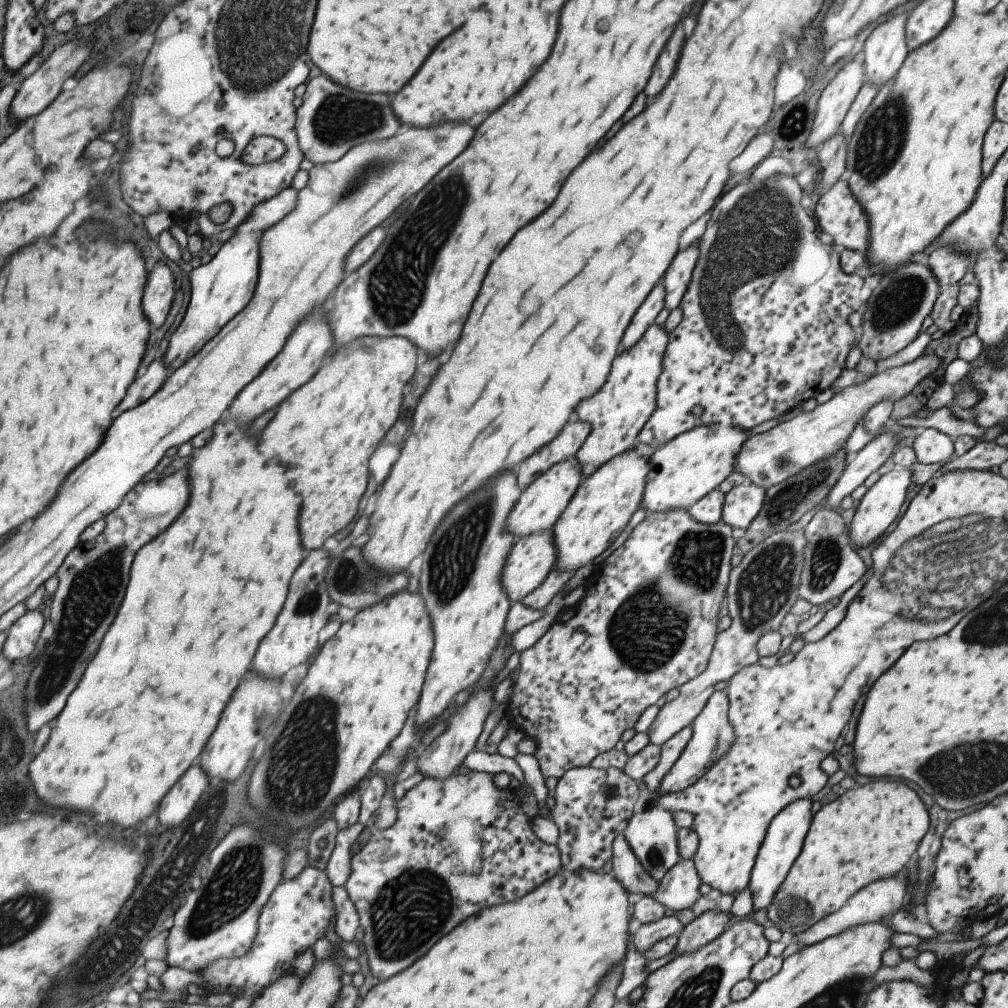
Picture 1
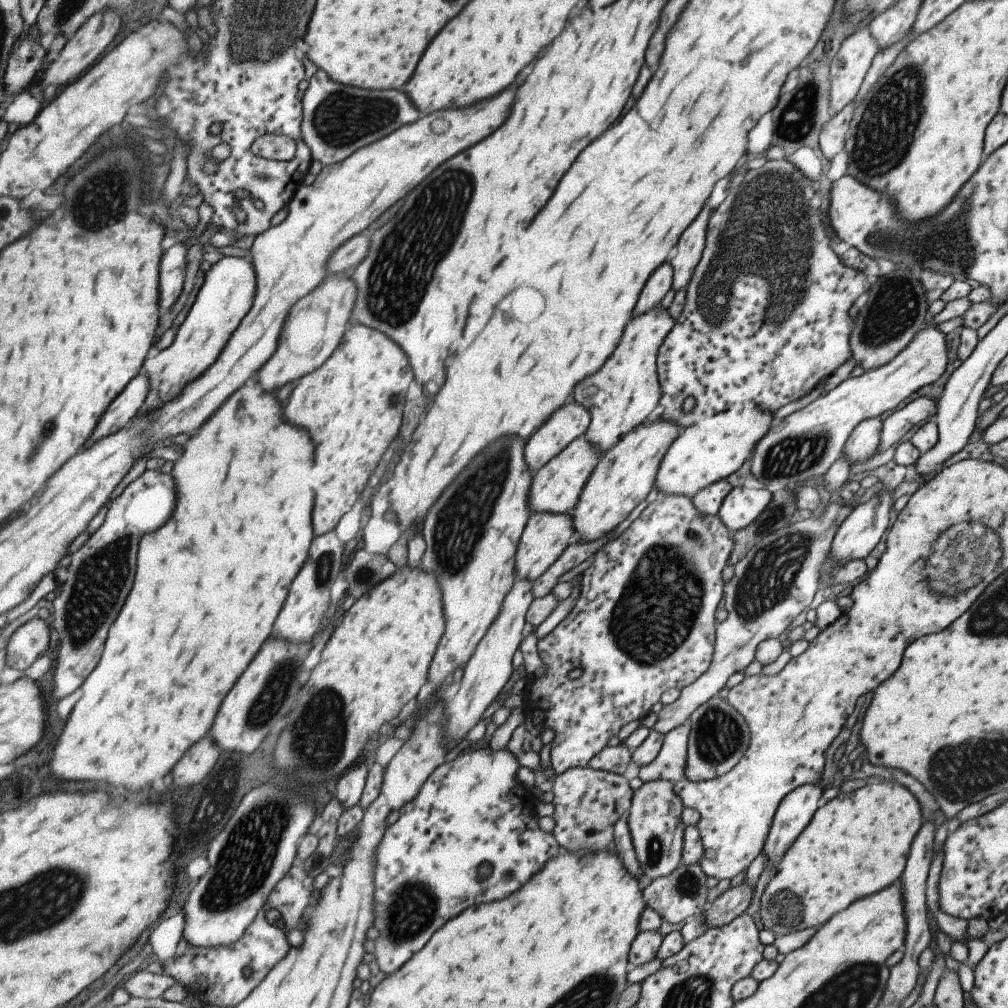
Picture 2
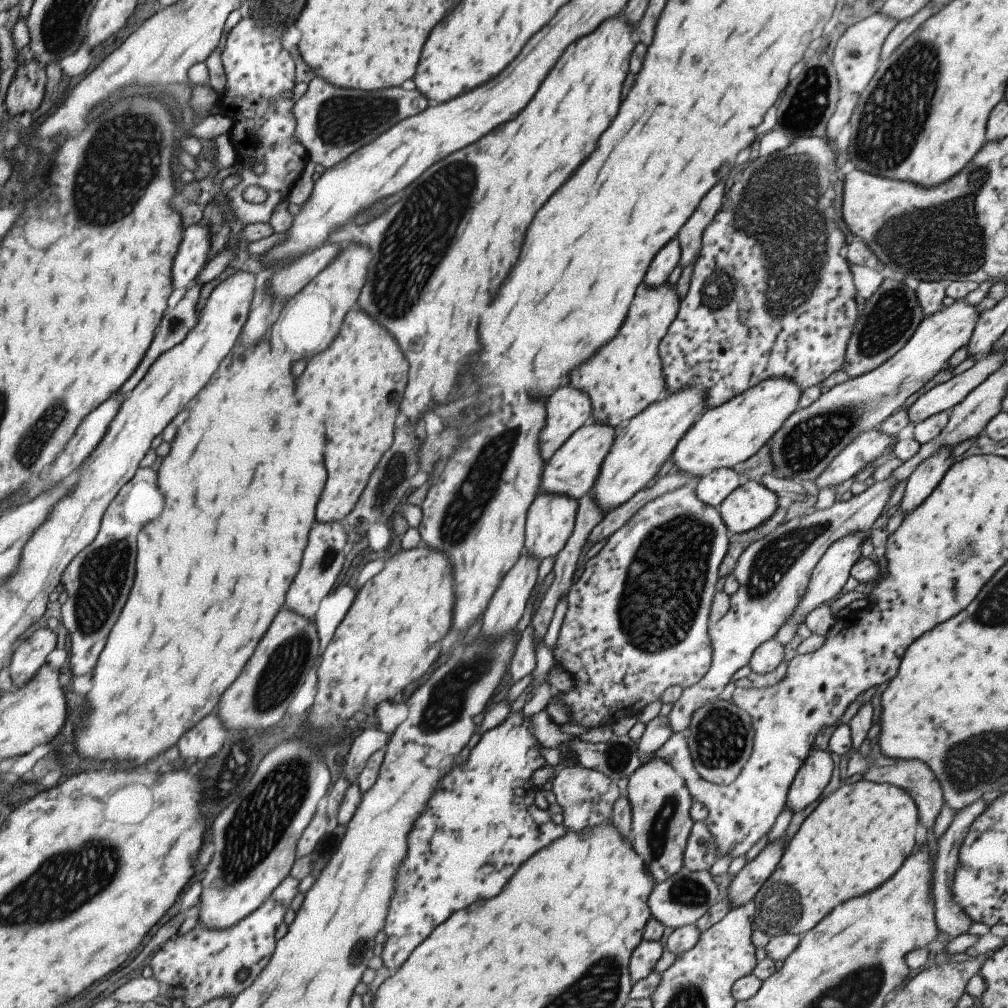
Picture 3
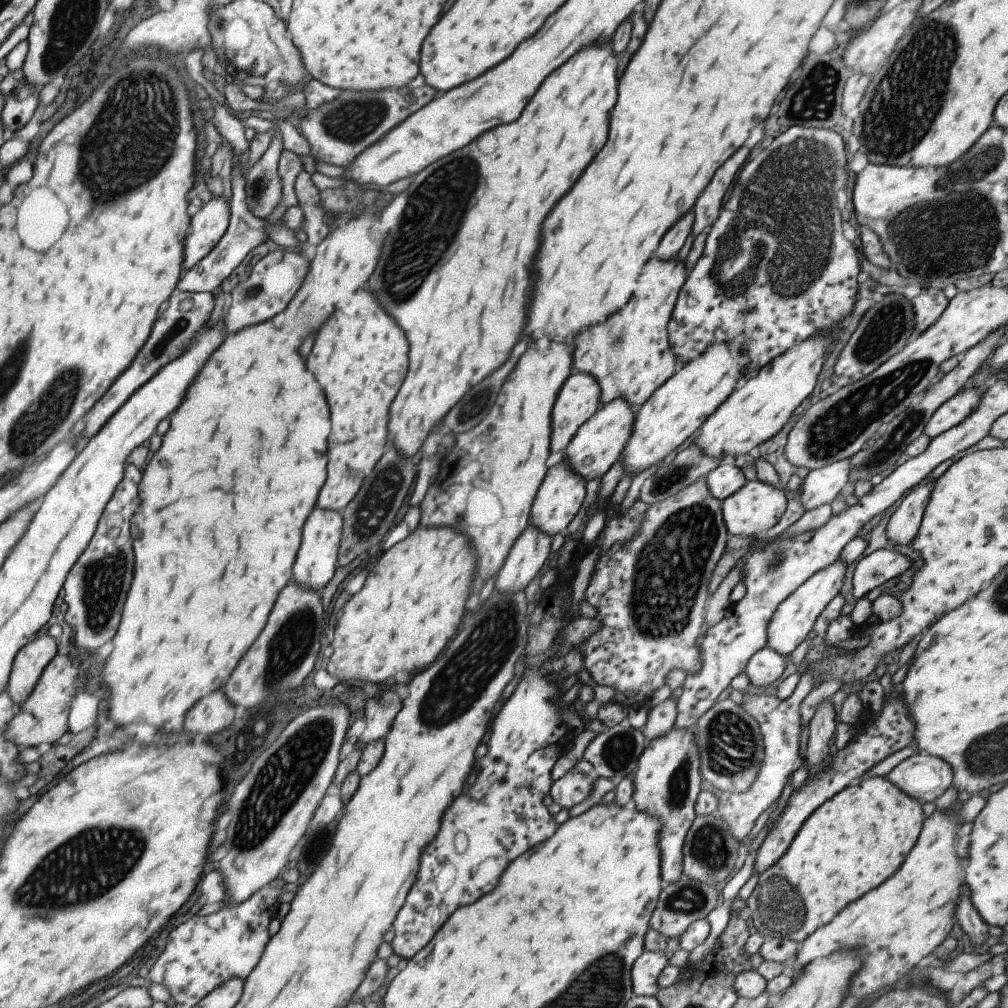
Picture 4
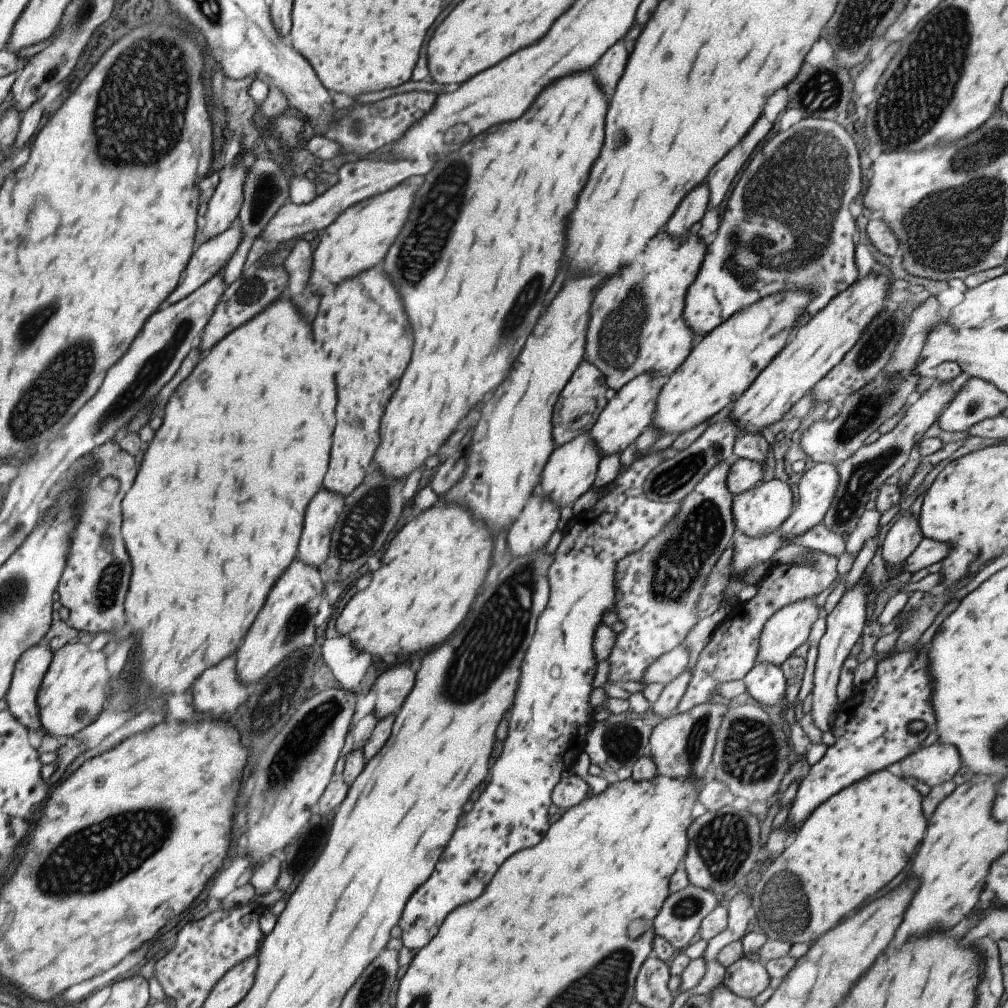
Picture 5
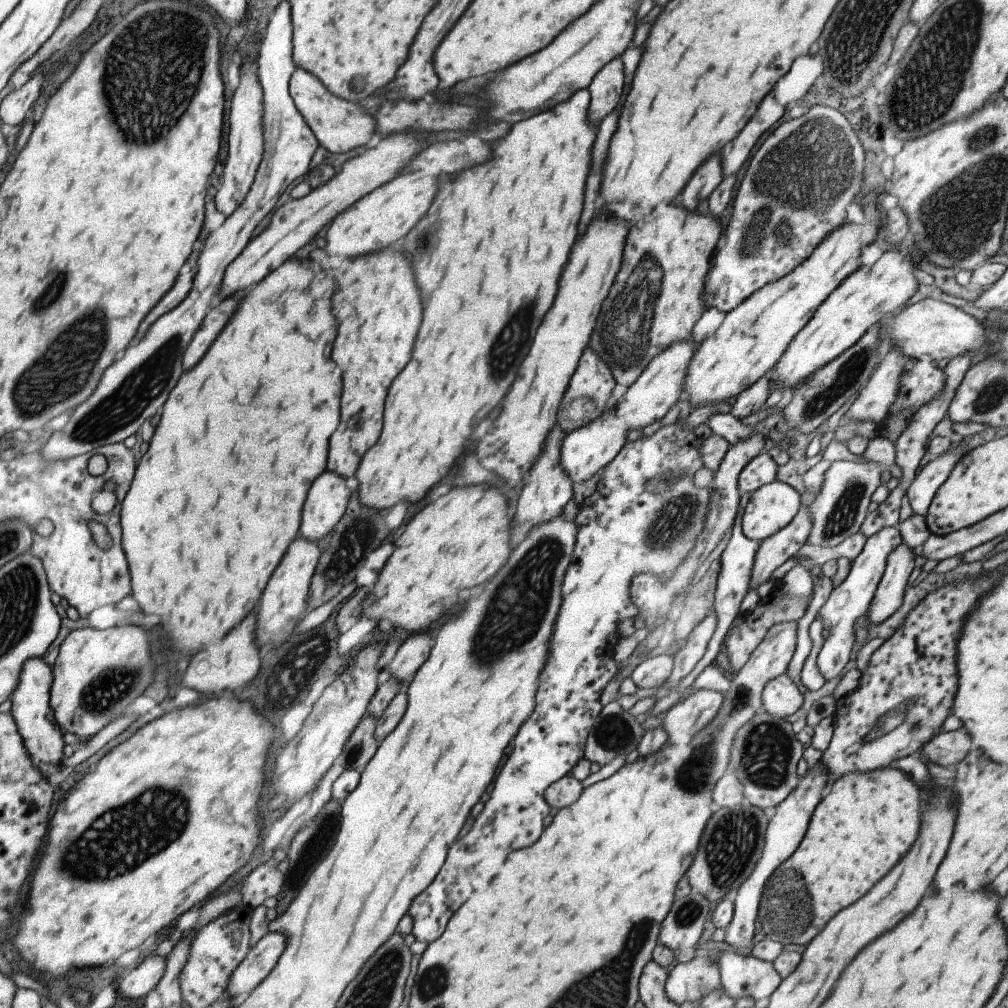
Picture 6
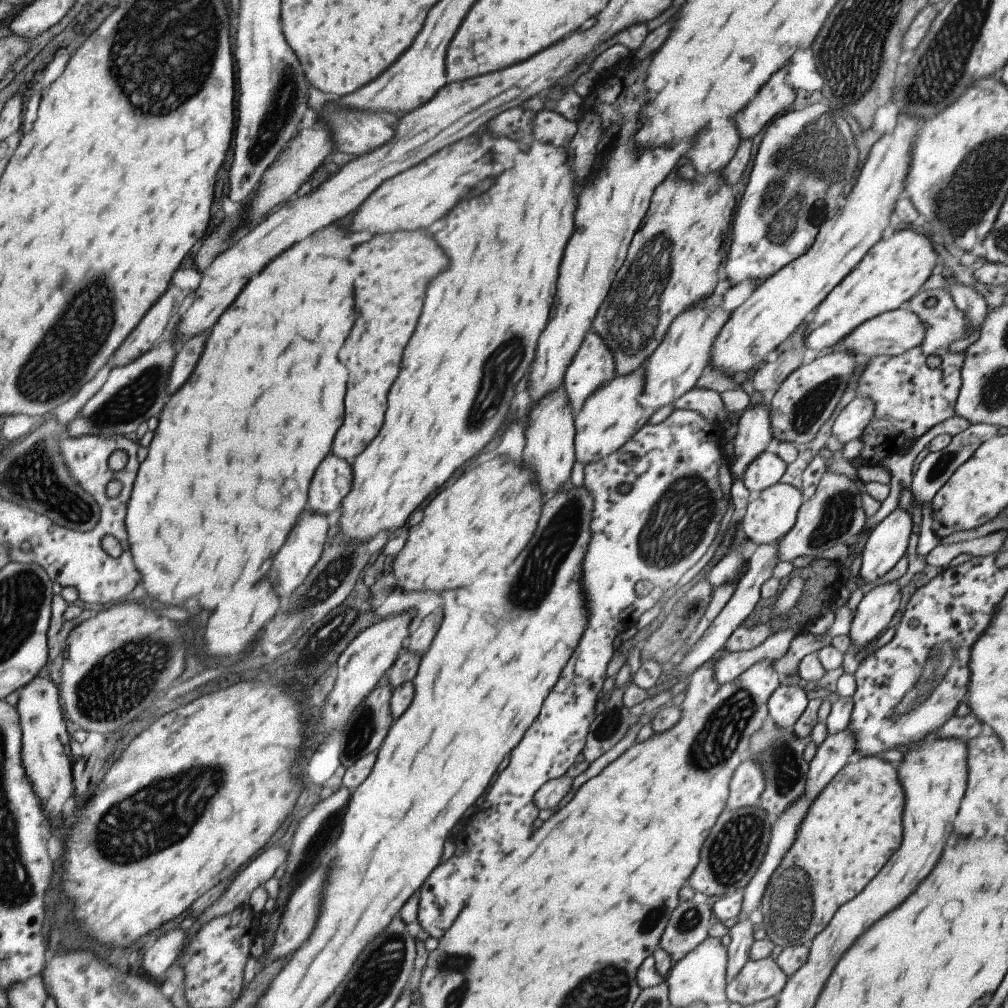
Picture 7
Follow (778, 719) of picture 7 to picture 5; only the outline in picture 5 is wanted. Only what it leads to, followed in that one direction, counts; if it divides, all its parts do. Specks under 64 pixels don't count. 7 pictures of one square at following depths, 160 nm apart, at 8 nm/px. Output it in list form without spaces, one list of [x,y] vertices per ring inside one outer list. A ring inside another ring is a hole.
[[[767,662],[756,664],[742,679],[746,692],[762,707],[783,705],[785,695],[785,680],[779,666]]]

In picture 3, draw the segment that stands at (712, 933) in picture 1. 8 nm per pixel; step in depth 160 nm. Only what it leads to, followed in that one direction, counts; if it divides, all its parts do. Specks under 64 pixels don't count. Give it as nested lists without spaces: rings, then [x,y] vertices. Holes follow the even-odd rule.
[[[781,838],[768,842],[752,860],[744,864],[729,885],[726,898],[731,899],[730,909],[753,900],[754,894],[777,866],[785,846]]]

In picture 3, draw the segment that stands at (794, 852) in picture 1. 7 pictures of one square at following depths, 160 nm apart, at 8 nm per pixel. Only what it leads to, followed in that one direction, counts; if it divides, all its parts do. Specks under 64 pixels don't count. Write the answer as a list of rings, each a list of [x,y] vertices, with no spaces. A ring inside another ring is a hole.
[[[816,747],[807,753],[786,796],[785,805],[794,812],[817,800],[833,772],[829,753]]]

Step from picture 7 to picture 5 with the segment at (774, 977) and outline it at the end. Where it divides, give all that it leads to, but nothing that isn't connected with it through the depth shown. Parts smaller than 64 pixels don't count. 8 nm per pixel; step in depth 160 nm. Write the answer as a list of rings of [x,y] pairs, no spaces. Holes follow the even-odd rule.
[[[742,956],[729,967],[725,967],[725,975],[721,984],[737,997],[754,999],[772,982],[763,964],[751,962]]]

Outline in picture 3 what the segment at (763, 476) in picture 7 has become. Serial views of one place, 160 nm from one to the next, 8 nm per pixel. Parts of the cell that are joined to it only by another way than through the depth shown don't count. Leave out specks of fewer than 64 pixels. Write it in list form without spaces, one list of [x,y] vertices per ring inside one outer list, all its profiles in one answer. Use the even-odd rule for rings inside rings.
[[[721,467],[709,472],[692,485],[696,497],[703,503],[717,508],[718,504],[740,485],[734,469]]]

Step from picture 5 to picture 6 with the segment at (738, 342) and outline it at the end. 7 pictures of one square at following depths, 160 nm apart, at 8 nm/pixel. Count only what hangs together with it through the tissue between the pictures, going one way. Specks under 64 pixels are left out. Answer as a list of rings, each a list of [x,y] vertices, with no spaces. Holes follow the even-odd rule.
[[[871,191],[862,198],[863,223],[855,224],[846,222],[840,224],[834,231],[829,232],[819,244],[815,245],[811,254],[798,264],[785,276],[764,284],[759,290],[752,292],[743,302],[725,313],[717,330],[706,336],[697,346],[691,360],[689,361],[686,375],[684,376],[684,396],[689,399],[690,405],[701,404],[701,402],[727,402],[727,398],[737,396],[742,390],[750,387],[758,378],[767,376],[772,370],[779,357],[786,351],[787,345],[798,330],[801,330],[807,321],[813,316],[813,311],[839,286],[843,279],[846,279],[855,269],[858,268],[860,250],[870,245],[875,235],[880,233],[880,214],[875,207],[877,191]]]

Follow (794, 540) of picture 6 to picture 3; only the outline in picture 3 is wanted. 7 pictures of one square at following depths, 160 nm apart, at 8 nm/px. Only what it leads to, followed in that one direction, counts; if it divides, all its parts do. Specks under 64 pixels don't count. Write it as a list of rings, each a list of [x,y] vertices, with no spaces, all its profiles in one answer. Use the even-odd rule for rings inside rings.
[[[876,428],[858,434],[833,460],[823,472],[814,478],[814,487],[824,489],[835,487],[843,480],[849,480],[868,462],[881,455],[894,436],[878,432]]]

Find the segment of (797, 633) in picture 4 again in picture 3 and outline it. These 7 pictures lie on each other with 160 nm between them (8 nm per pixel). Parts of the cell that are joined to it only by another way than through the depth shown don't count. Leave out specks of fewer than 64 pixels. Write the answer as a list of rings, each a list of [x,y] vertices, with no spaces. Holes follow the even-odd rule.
[[[867,532],[850,533],[839,540],[836,540],[827,550],[823,553],[823,556],[819,559],[819,562],[813,567],[810,572],[810,579],[806,590],[803,591],[802,597],[798,600],[798,605],[795,605],[794,611],[790,617],[786,618],[786,621],[777,629],[774,639],[783,647],[793,636],[795,631],[799,628],[799,624],[803,623],[803,619],[814,608],[822,605],[827,600],[833,600],[839,590],[843,588],[843,584],[847,582],[847,577],[850,575],[850,568],[855,564],[855,561],[861,557],[859,545],[863,539],[869,535]]]

